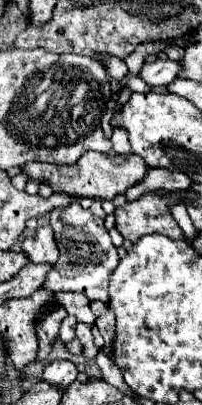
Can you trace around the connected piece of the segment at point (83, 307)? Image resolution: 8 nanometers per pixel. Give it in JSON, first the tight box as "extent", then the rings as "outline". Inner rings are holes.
{"extent":[55,292,97,324],"outline":[[[61,292],[61,294],[55,294],[57,302],[67,310],[67,314],[75,316],[79,322],[87,322],[87,324],[95,324],[97,316],[91,312],[89,308],[89,300],[87,296],[83,294],[75,294],[75,292]]]}

